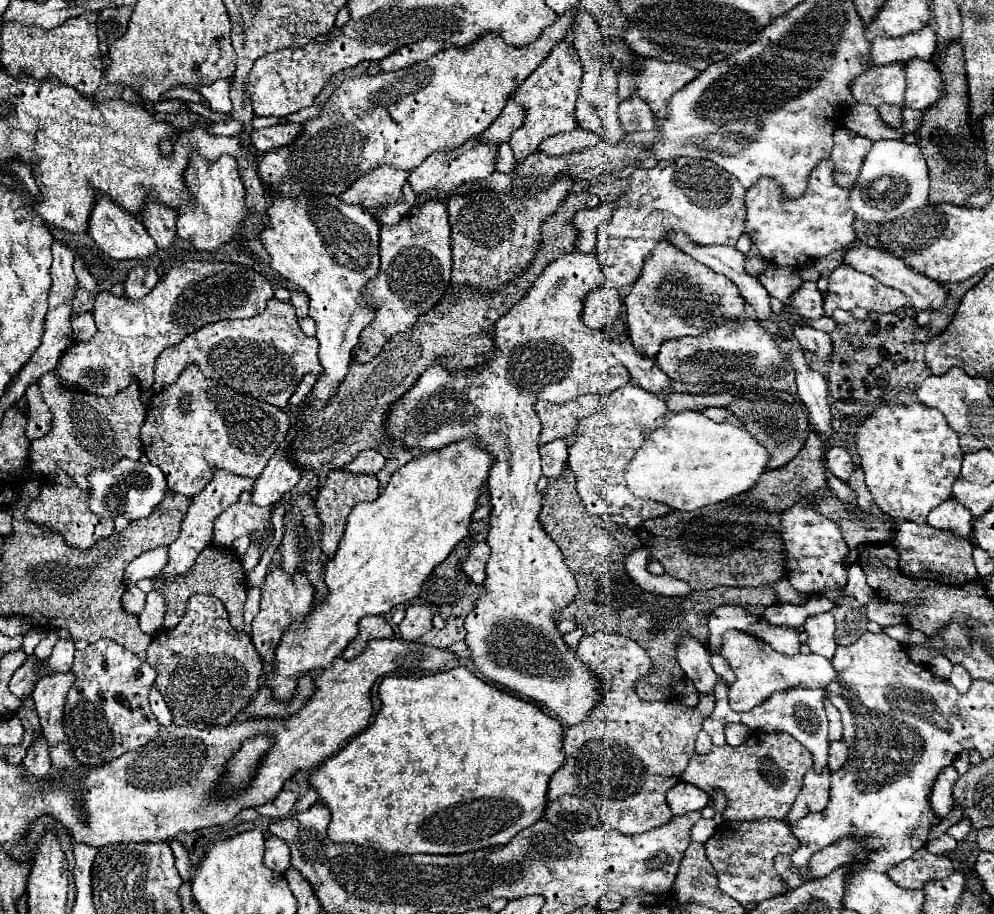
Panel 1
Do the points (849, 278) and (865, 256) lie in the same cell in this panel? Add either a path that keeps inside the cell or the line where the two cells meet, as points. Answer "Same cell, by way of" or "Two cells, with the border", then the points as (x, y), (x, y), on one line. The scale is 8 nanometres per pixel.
Two cells, with the border (843, 262), (858, 272), (863, 272), (877, 278), (886, 286), (905, 292), (910, 304)

